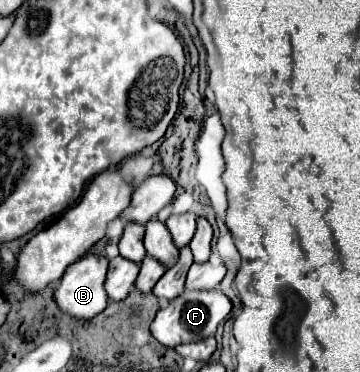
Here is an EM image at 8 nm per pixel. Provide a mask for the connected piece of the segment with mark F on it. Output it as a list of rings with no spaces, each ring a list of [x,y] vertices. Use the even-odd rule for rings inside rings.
[[[218,288],[216,290],[184,290],[184,294],[170,300],[166,308],[158,310],[150,330],[160,344],[164,344],[166,348],[176,348],[178,344],[196,342],[196,340],[212,336],[218,324],[230,314],[230,310],[232,310],[232,302]]]

